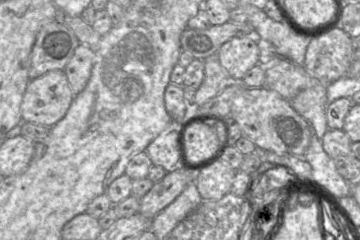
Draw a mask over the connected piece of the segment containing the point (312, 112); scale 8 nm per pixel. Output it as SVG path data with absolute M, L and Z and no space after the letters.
M321 83L304 89L290 101L293 109L309 122L320 140L329 129L326 120L326 87L326 84Z

